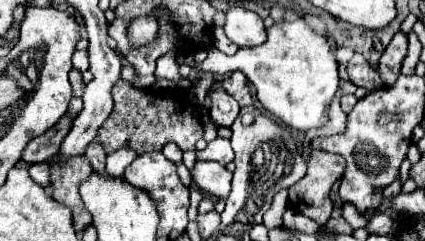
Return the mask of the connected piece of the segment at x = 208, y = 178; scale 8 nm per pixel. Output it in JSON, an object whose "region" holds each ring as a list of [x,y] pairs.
{"region":[[[196,160],[190,174],[192,174],[192,180],[200,188],[216,194],[218,198],[226,198],[230,194],[232,172],[228,172],[222,164],[208,162],[208,160]]]}

